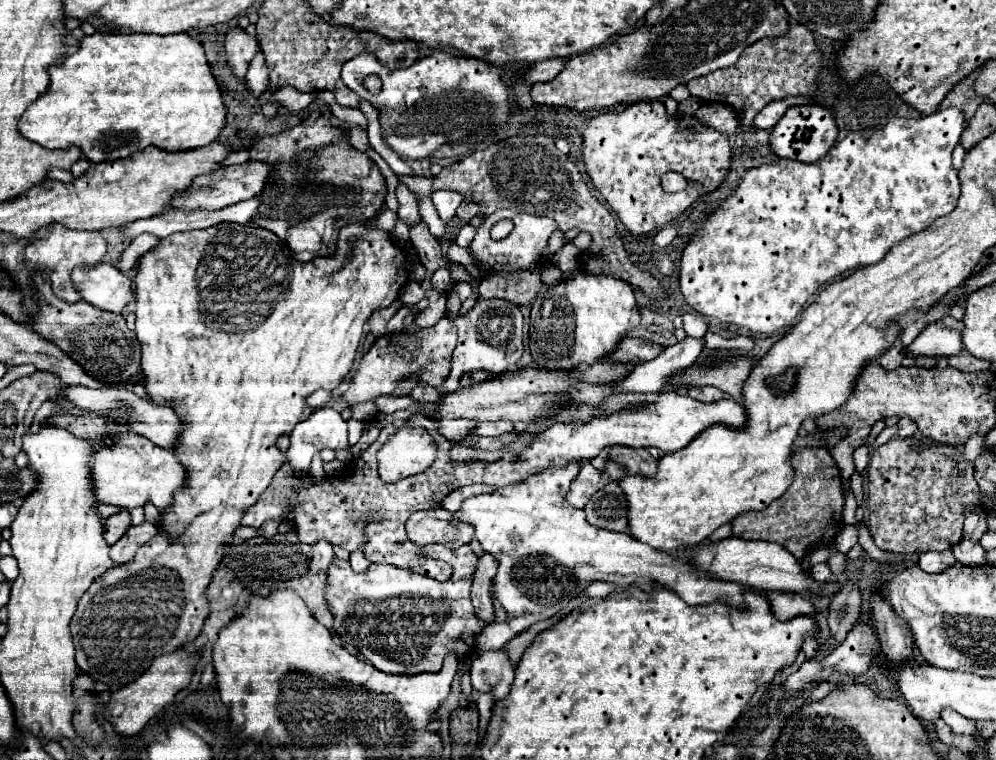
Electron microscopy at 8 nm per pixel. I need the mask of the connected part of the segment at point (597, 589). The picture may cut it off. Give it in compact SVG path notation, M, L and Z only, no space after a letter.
M592 581L585 585L585 593L591 598L605 598L616 590L617 586L612 583Z

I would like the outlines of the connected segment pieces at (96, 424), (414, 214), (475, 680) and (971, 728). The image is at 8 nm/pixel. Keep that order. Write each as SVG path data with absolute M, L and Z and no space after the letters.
M57 414L57 416L53 416L51 422L69 428L75 436L81 436L85 440L97 440L103 434L113 432L113 428L107 426L109 420L103 416L97 416L97 414L87 414L87 416L79 416L79 418L67 416L67 414Z
M403 184L397 186L397 198L399 198L399 210L397 210L399 220L403 220L409 228L413 224L419 224L421 222L421 214L419 214L419 208L417 208L417 200Z
M491 650L473 654L471 662L471 684L473 690L481 694L491 694L493 702L503 700L513 684L513 664L507 658L507 652Z
M945 708L941 712L941 718L943 718L943 722L947 722L951 726L953 734L969 734L969 736L979 738L979 730L977 730L977 722L975 720L965 718L959 712L953 712L949 708Z

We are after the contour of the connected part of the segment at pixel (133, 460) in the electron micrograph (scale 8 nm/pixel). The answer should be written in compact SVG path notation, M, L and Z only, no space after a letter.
M119 428L121 440L103 446L91 464L93 474L93 488L95 496L103 504L115 504L121 508L135 508L151 502L161 512L165 508L173 506L173 492L181 490L187 484L187 472L183 470L183 464L177 460L177 456L171 450L159 448L147 438L127 432L125 428Z

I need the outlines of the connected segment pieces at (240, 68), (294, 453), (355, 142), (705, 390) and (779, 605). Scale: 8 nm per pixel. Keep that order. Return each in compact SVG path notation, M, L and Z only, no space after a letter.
M233 26L225 34L225 52L227 52L227 64L233 68L233 72L239 78L245 78L249 62L259 52L259 44L255 36L247 34L239 26Z
M317 408L307 420L291 432L289 462L298 474L306 474L313 456L325 448L351 452L347 440L347 422L333 408Z
M349 128L349 130L347 130L347 140L349 140L349 144L351 144L355 150L361 150L361 152L365 152L367 146L369 146L367 132L361 130L361 128Z
M701 386L701 388L689 388L687 394L695 400L701 400L701 402L717 402L723 398L723 392L715 386Z
M767 590L767 596L773 606L773 614L779 620L791 620L797 614L815 614L815 610L817 610L809 602L809 598L803 598L803 596L793 596L793 594L773 592L773 590Z

